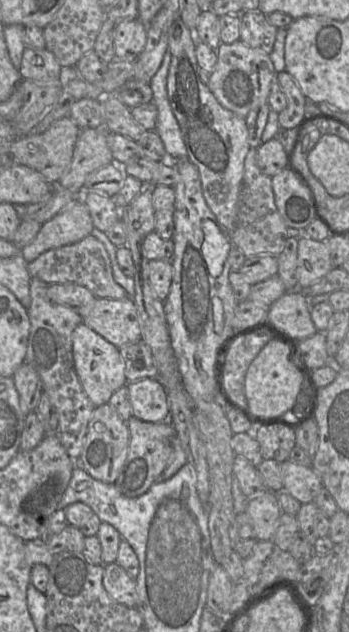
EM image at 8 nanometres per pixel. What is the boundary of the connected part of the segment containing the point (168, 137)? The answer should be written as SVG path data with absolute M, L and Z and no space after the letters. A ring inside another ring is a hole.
M168 48L160 68L149 85L153 92L152 102L157 108L155 131L163 141L168 160L175 161L179 158L187 158L187 155L181 129L171 109L167 94L167 77L171 56L171 50Z

